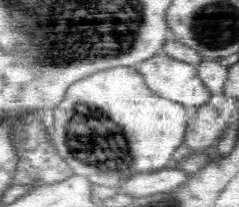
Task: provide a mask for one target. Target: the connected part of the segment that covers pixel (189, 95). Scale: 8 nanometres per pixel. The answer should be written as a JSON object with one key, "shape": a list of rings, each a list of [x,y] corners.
{"shape":[[[157,54],[141,62],[139,72],[159,98],[165,98],[187,109],[203,106],[211,98],[211,91],[199,78],[198,68],[165,54]]]}

